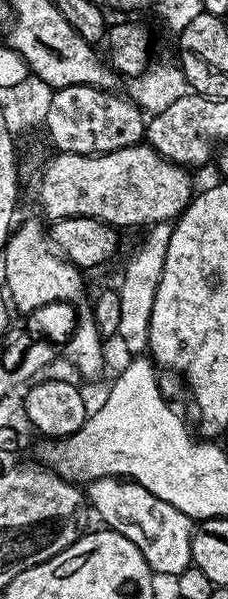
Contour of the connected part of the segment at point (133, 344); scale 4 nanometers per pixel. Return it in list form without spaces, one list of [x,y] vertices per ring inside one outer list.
[[[161,221],[148,230],[149,235],[125,265],[125,274],[117,289],[119,295],[120,322],[117,337],[125,344],[129,355],[141,355],[149,347],[151,307],[155,307],[155,287],[159,287],[159,275],[163,275],[163,263],[167,259],[167,243],[171,243],[173,221]]]

